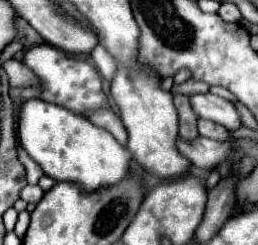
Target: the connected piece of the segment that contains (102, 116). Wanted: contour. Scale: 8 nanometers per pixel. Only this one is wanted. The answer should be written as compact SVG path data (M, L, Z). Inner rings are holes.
M104 109L104 111L92 113L92 115L90 115L90 121L92 121L94 125L98 125L98 127L110 131L120 145L126 145L128 135L126 135L126 129L124 129L124 125L122 125L120 115L116 115L116 113L110 111L110 109Z

